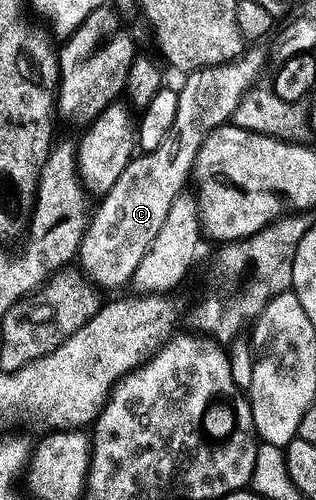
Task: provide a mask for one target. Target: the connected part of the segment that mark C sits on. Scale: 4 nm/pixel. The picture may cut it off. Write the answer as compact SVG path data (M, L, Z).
M262 46L251 47L242 57L227 65L220 65L208 69L189 73L185 77L183 88L179 89L178 113L174 118L174 127L171 128L169 136L162 142L162 147L154 153L143 153L135 157L124 170L114 188L109 194L101 199L100 208L93 213L88 225L87 235L80 246L78 262L85 277L100 290L112 290L124 285L128 286L134 279L146 252L158 238L162 227L166 224L166 217L170 214L174 200L180 194L187 191L187 184L191 183L196 169L197 156L204 146L212 131L231 123L238 106L247 93L261 81L260 76L264 72L266 64L269 65L269 51Z

